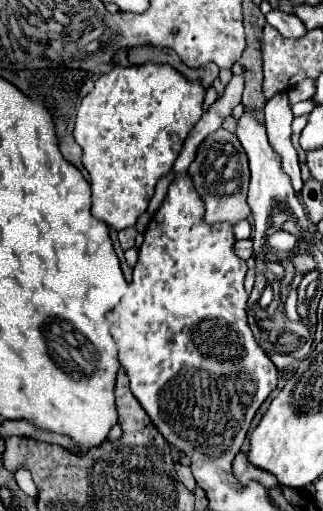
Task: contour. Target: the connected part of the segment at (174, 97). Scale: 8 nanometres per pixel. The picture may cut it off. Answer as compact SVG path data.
M147 62L141 66L119 66L95 82L77 112L73 136L83 148L83 164L91 176L93 216L97 220L103 220L115 230L137 224L139 216L147 210L157 182L171 172L187 134L203 116L203 102L205 86L199 80L187 80L169 64Z

